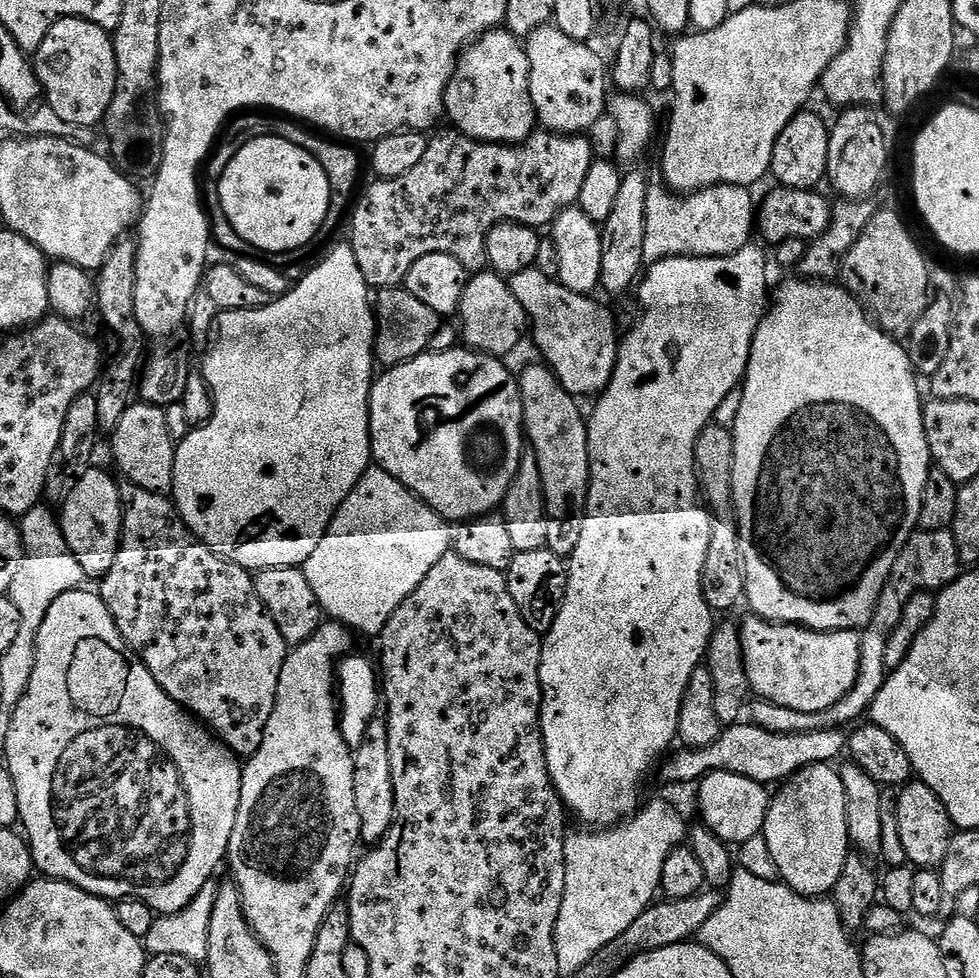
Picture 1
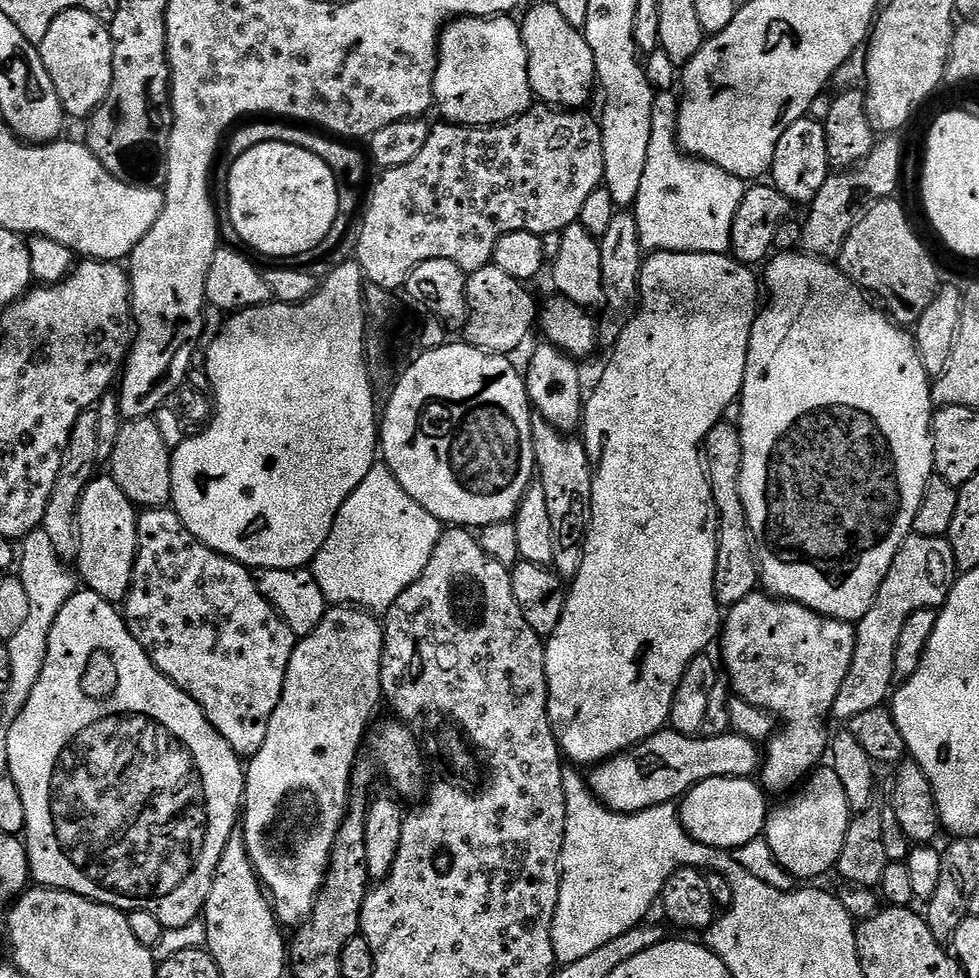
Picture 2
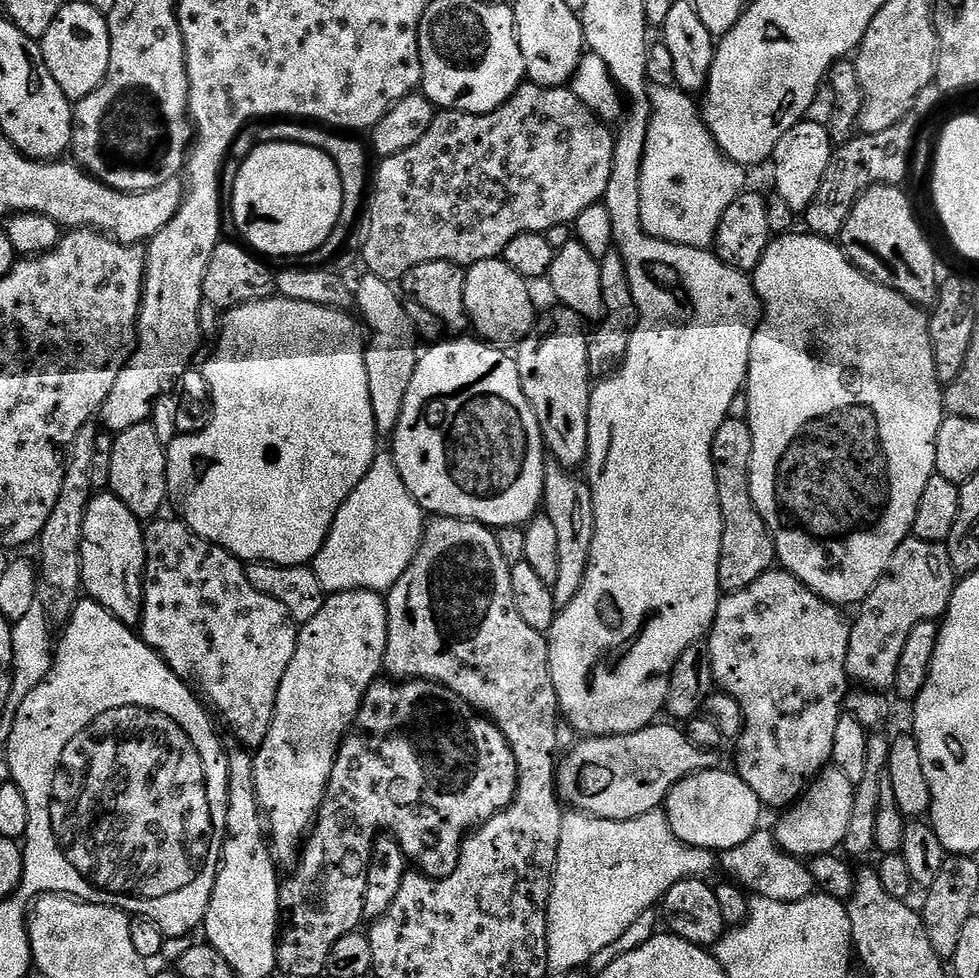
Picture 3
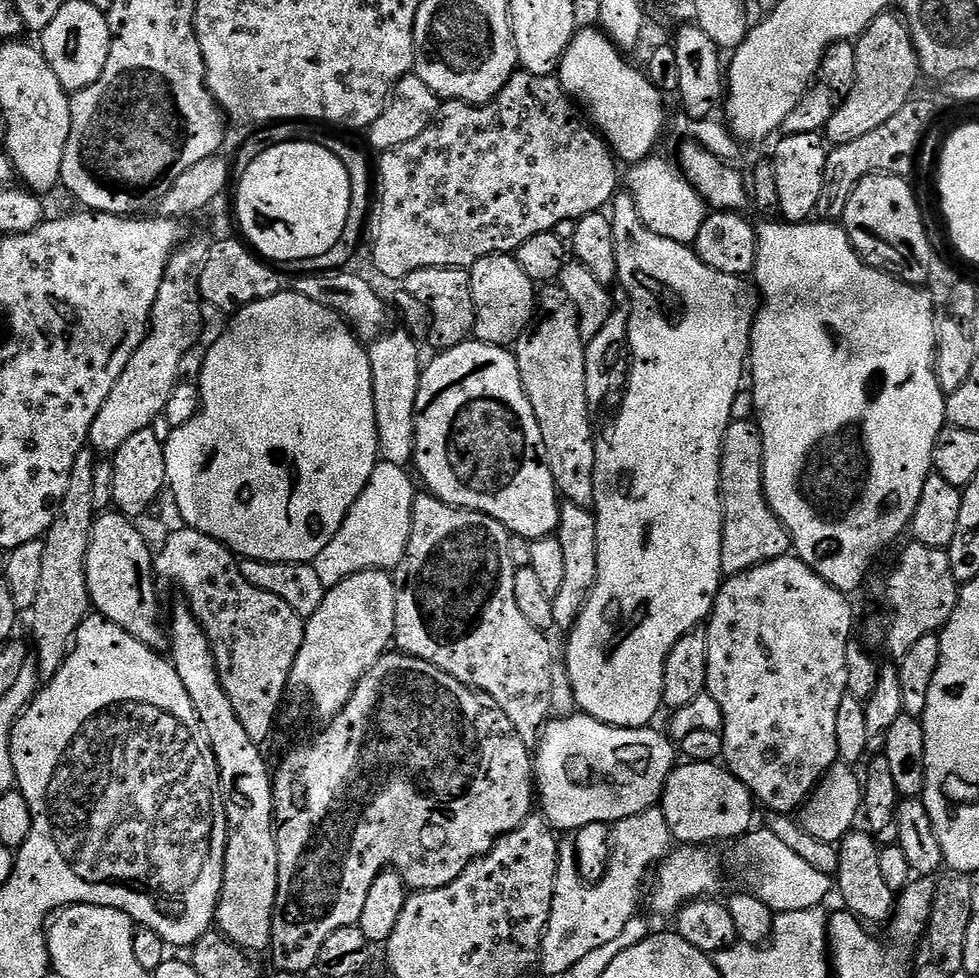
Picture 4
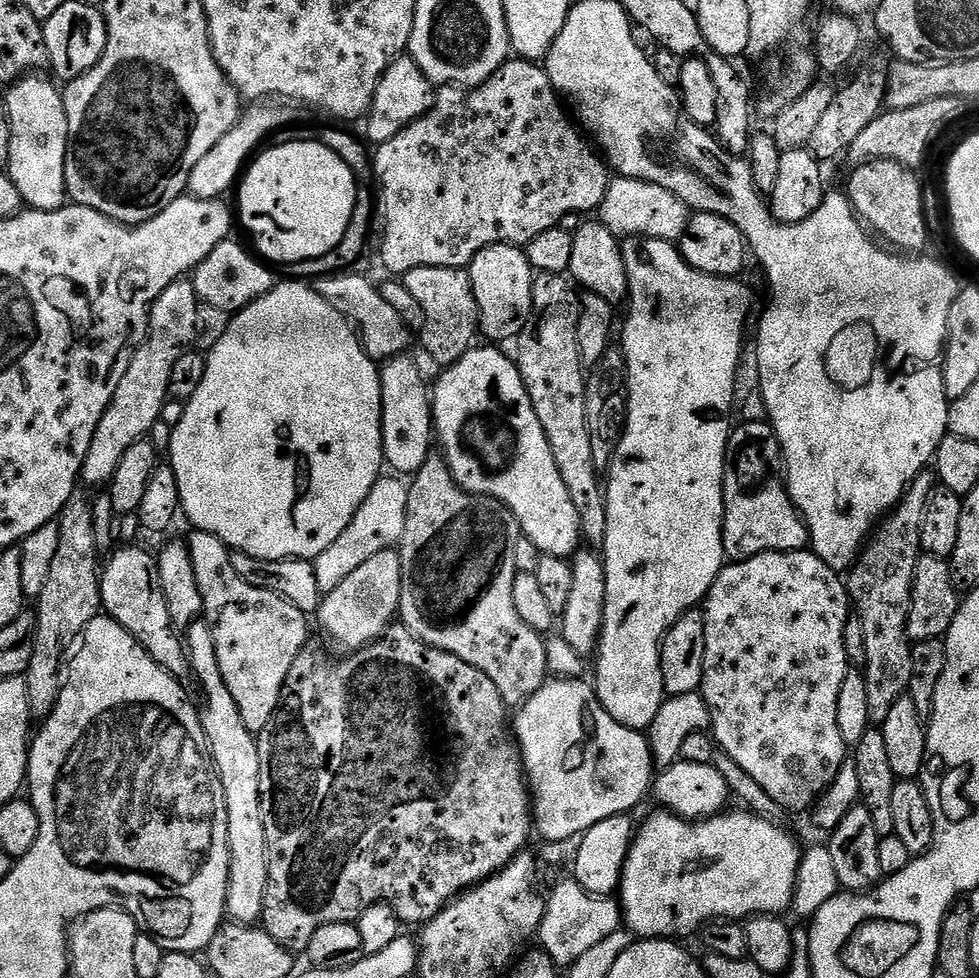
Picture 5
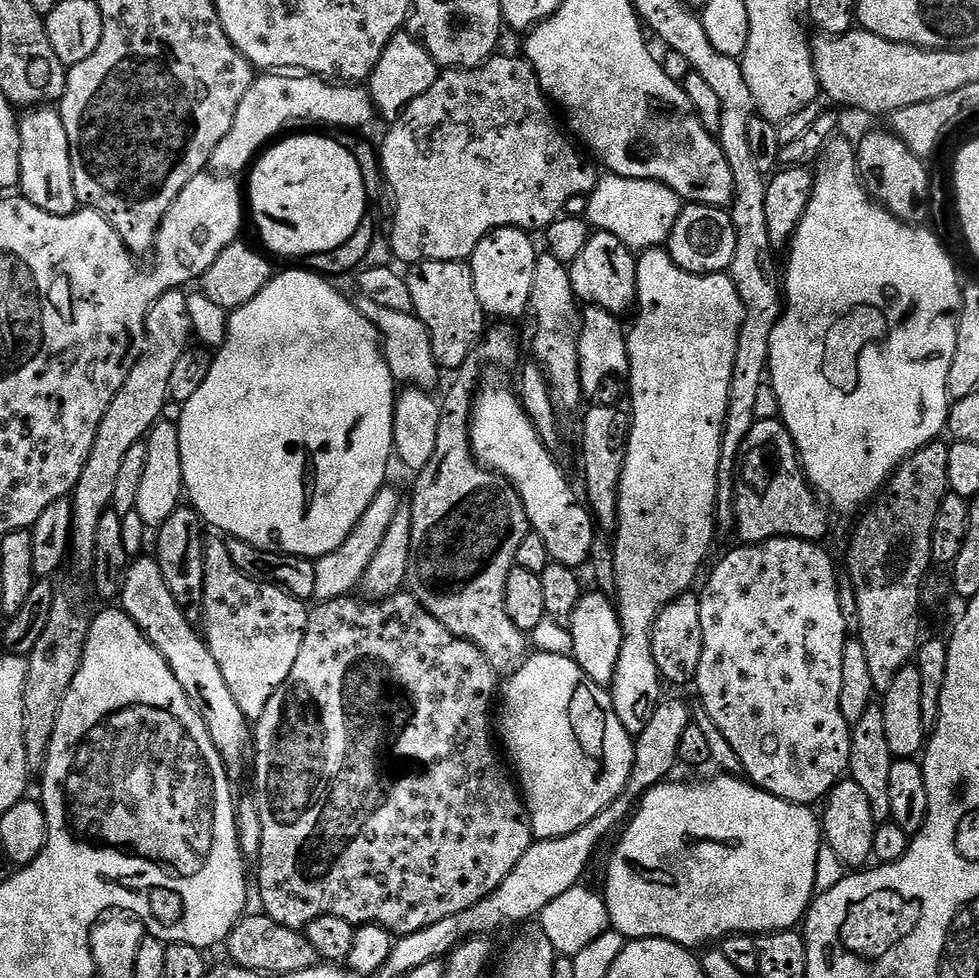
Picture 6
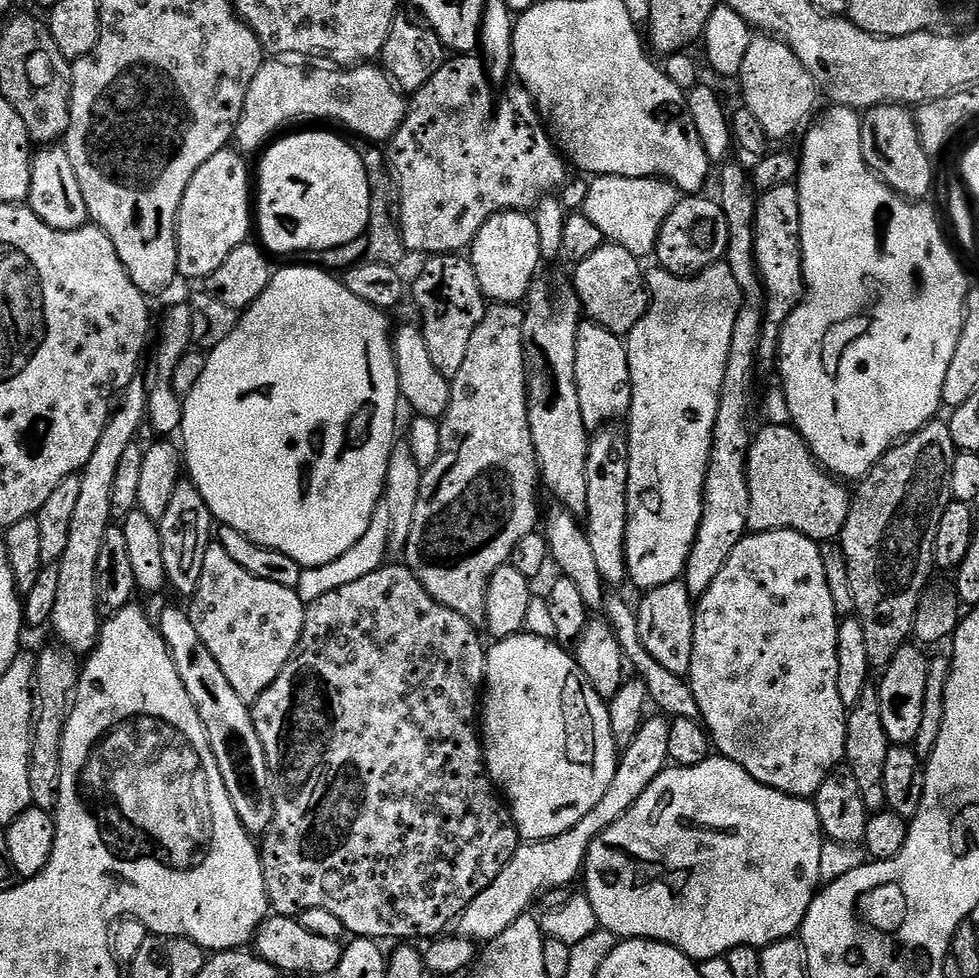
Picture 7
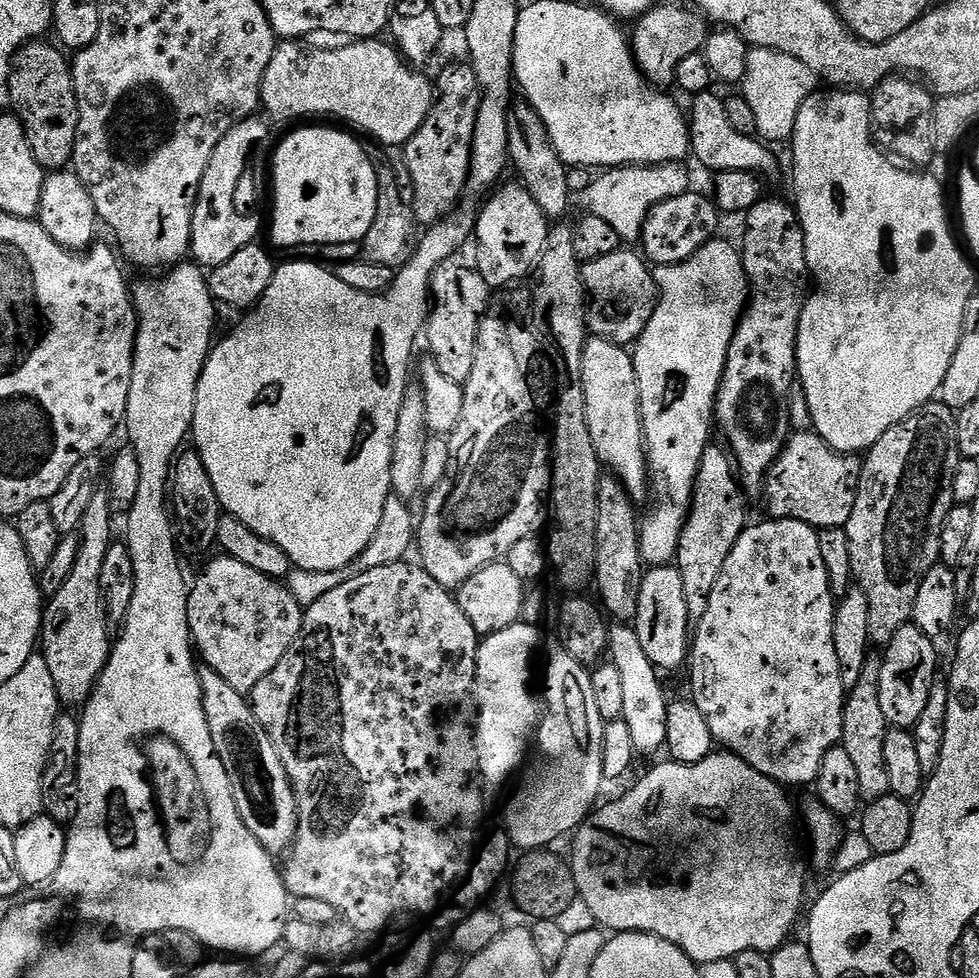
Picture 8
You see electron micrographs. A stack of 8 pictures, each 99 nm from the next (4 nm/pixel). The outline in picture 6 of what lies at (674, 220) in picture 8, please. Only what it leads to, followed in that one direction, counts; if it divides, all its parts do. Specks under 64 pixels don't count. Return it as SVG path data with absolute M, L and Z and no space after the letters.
M685 203L678 214L678 222L674 222L674 230L670 230L670 238L666 245L668 257L682 270L695 276L712 276L715 272L727 273L734 262L734 250L738 246L738 234L734 234L734 222L731 211L715 208L709 204Z

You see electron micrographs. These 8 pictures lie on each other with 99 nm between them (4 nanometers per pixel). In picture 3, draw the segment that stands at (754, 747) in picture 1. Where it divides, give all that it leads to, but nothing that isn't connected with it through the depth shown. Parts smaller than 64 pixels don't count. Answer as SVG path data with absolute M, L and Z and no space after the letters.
M653 722L629 736L581 739L581 744L559 761L556 773L559 799L575 811L598 820L629 820L657 811L671 788L692 773L717 767L715 751L691 744L675 723L660 723Z

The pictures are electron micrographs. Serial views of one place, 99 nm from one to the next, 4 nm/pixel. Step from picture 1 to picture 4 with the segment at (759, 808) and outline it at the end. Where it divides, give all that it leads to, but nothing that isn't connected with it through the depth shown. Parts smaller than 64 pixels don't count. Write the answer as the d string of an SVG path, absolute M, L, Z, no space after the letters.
M692 761L673 769L660 799L673 839L688 846L704 846L714 844L716 840L743 837L753 827L753 805L752 793L728 769L717 763Z

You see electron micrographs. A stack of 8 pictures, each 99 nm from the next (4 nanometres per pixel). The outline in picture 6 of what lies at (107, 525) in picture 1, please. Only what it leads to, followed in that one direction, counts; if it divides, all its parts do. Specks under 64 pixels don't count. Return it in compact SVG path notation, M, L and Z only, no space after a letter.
M151 555L143 556L136 558L141 560L133 559L129 563L120 591L119 607L162 654L174 678L178 678L178 686L186 690L194 710L198 710L202 722L206 722L206 730L225 765L235 770L247 756L249 759L254 744L250 735L250 721L244 717L242 710L238 710L238 702L234 702L234 694L230 694L230 686L226 686L226 678L222 678L222 670L218 670L218 662L214 662L214 654L210 654L208 643L197 625L188 620L178 602L174 602L174 594L170 594L170 586L166 586L162 578L160 563Z

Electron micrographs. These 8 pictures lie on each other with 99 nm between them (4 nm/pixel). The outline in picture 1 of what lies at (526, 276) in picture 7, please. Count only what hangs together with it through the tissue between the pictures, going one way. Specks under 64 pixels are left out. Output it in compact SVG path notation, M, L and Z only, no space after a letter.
M491 270L475 273L469 279L462 294L458 320L464 323L463 343L469 349L497 358L507 357L507 352L514 351L520 339L523 336L525 339L529 327L528 316L522 310L522 302L514 298L511 283Z

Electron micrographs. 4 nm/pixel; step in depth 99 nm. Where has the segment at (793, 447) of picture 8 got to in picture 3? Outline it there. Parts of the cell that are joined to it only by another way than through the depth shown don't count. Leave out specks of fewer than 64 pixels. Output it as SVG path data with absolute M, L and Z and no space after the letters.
M724 420L722 426L718 426L718 434L714 434L712 461L716 467L718 502L722 506L722 550L718 582L725 593L750 586L750 582L762 578L762 574L773 571L777 563L772 535L768 533L766 522L762 514L758 514L750 494L748 467L751 457L752 435L748 421Z

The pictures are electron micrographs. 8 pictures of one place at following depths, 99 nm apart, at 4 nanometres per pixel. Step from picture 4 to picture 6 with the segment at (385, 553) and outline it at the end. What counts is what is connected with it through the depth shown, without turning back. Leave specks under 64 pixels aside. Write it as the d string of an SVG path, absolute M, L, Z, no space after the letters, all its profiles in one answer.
M385 486L378 494L374 494L374 502L366 506L366 514L362 514L362 518L358 518L358 526L350 530L350 538L346 538L338 550L315 561L314 597L317 601L337 600L340 596L357 591L360 579L366 574L366 566L370 566L374 554L378 554L378 546L382 546L382 538L386 538L386 530L390 530L390 522L394 522L394 514L401 506L402 500L392 486Z

